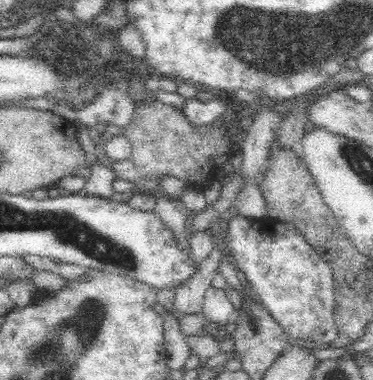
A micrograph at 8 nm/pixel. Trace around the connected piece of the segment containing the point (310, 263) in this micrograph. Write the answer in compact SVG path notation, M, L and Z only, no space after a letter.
M232 217L227 221L227 232L225 232L225 239L228 246L229 258L234 265L240 268L241 272L246 276L247 282L253 289L253 293L257 294L257 297L264 302L265 308L272 314L273 318L284 328L284 331L293 339L310 340L311 342L326 342L331 343L338 337L339 331L337 331L337 325L334 321L335 314L335 288L334 278L332 275L331 267L325 259L320 257L320 254L304 239L304 234L300 233L300 230L296 229L296 226L289 224L288 222L279 222L269 217L263 217L260 220L252 220L248 217Z

